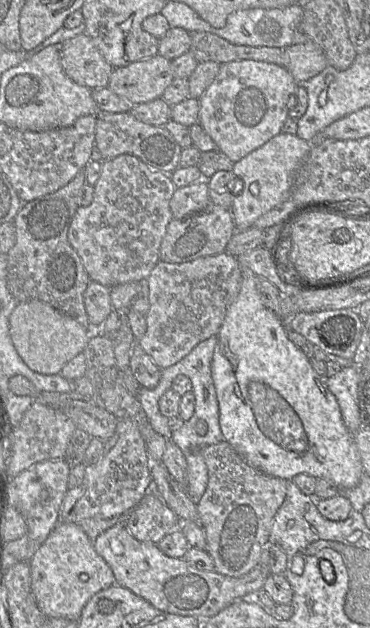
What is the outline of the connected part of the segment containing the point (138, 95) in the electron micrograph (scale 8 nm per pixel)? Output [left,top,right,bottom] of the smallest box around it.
[108,54,174,105]

